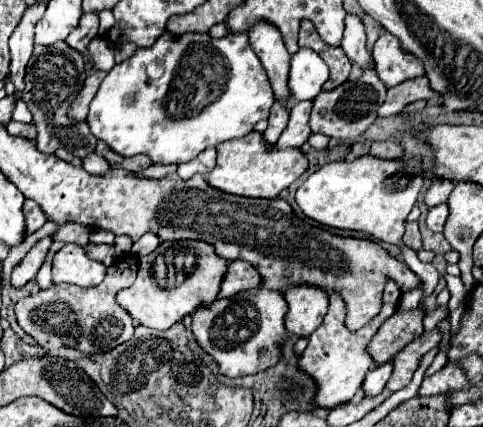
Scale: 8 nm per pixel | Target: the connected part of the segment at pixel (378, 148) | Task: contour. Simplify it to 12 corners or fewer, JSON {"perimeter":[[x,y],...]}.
{"perimeter":[[391,141],[373,143],[369,155],[401,159],[403,149]]}

